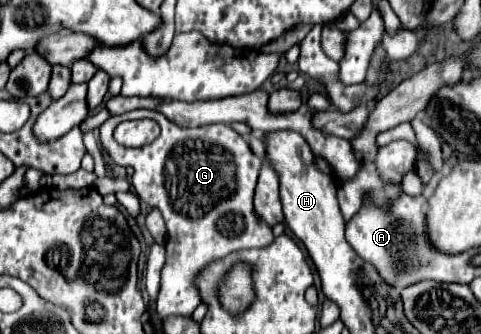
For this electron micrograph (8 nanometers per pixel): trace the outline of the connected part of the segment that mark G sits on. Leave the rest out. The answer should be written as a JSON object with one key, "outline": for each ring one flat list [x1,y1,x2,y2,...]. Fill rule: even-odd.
{"outline":[[131,110,121,116,111,116,99,132,111,162,135,168,133,188,137,196,163,214,167,226,167,258,157,296,157,314,161,318,193,314,201,298,191,282,205,264,241,248,265,248,273,242,271,228,261,224,253,210,253,190,261,160,251,152,249,142,229,124,181,128,157,110],[133,118,153,118,161,126,161,136,141,148,117,144,113,138,115,126]]}

